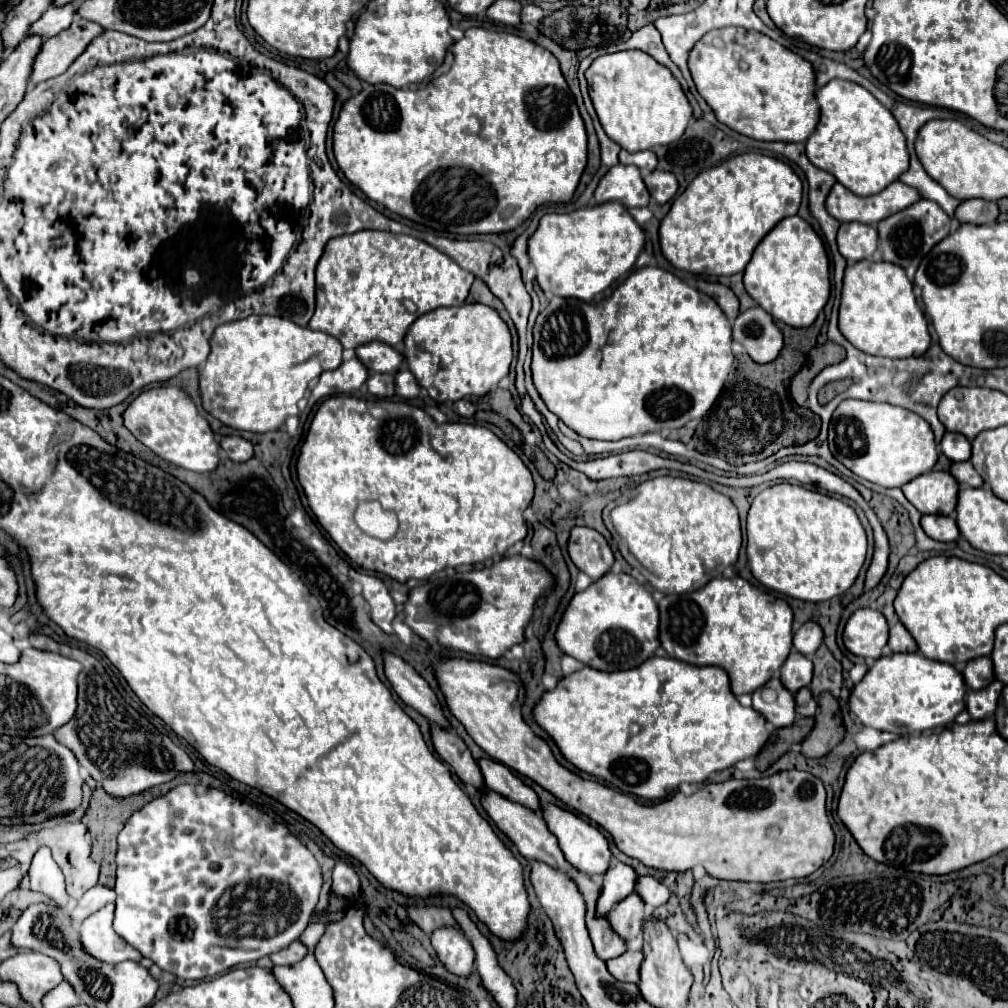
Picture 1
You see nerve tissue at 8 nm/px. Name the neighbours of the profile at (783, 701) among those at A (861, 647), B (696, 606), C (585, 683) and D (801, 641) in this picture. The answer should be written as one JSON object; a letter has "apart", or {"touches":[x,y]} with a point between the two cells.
{"A":"apart","B":{"touches":[764,683]},"C":{"touches":[762,716]},"D":"apart"}

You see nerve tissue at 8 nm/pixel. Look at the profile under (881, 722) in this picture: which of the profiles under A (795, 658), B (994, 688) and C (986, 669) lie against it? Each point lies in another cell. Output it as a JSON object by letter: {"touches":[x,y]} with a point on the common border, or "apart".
{"A":"apart","B":{"touches":[964,699]},"C":{"touches":[964,680]}}

